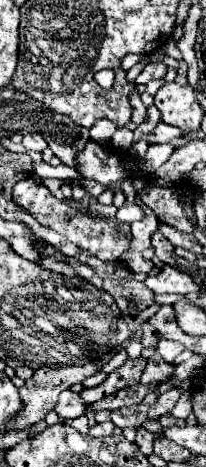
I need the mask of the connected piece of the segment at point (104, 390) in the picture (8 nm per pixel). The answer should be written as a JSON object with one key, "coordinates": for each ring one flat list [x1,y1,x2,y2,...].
{"coordinates":[[143,358,127,360,123,366,119,366,117,370,113,370,99,386,95,386,95,388,83,388,83,390,81,390,83,402,91,404,91,402,95,402,95,400,101,400,101,398,117,392,117,390,123,390,123,388,127,388,127,386,137,384,139,378,141,378,141,372,143,372,143,368,145,368,145,364,147,364,147,362,145,362]]}

